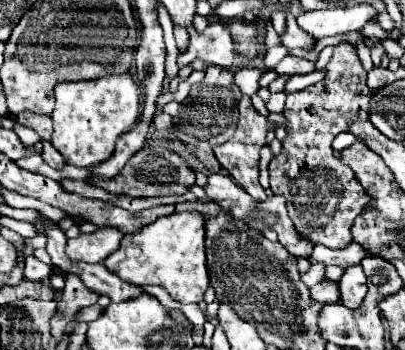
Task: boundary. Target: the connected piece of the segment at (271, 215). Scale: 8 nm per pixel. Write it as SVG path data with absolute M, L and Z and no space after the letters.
M210 174L210 176L208 176L208 184L206 184L204 190L206 190L206 194L208 194L210 198L214 198L220 206L224 206L224 210L230 210L230 212L234 214L234 218L244 220L248 226L258 228L258 230L262 230L264 226L272 228L272 230L278 234L278 240L288 248L290 254L302 256L302 258L310 258L314 244L310 244L306 238L302 238L302 236L296 232L296 228L294 228L294 224L292 224L292 220L290 220L290 216L288 216L288 210L286 210L286 200L284 200L282 196L270 196L266 202L258 202L258 200L254 200L248 192L244 192L230 176L222 176L222 174Z

